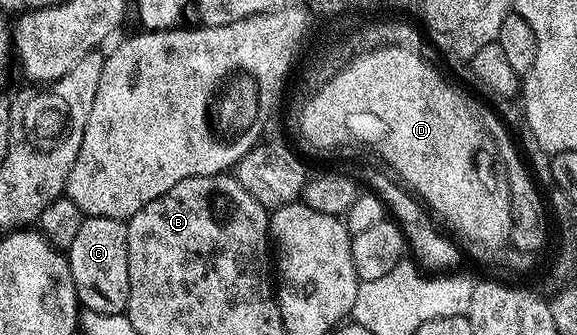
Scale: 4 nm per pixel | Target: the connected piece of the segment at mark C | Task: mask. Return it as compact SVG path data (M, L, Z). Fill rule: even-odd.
M94 215L82 222L75 241L67 249L69 271L73 274L73 283L77 286L77 295L81 298L85 311L94 311L96 315L120 315L129 305L129 250L127 249L128 226L122 220L108 219Z

